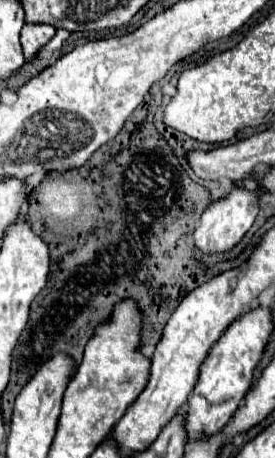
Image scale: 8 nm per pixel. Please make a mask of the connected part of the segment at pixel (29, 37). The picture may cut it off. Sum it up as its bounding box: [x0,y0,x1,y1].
[21,25,55,61]

